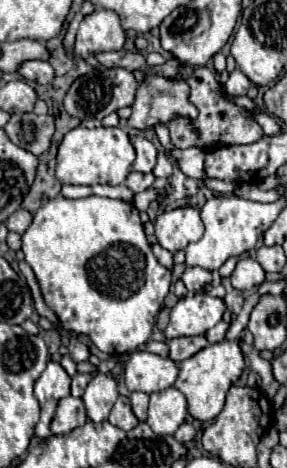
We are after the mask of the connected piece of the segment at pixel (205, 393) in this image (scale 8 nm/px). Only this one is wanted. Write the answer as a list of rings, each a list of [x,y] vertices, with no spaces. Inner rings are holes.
[[[228,340],[210,344],[208,348],[196,352],[192,358],[186,358],[184,362],[178,362],[176,366],[178,366],[178,378],[174,382],[174,388],[178,388],[186,396],[190,416],[194,416],[200,422],[212,422],[224,406],[228,388],[240,378],[244,370],[244,356],[238,340]]]

